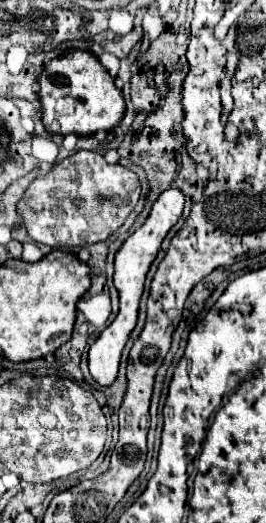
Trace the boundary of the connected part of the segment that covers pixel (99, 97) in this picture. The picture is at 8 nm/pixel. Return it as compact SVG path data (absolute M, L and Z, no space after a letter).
M69 51L63 57L45 63L45 73L39 81L39 99L43 103L43 125L51 133L93 135L101 129L109 131L119 125L125 115L125 99L117 89L115 79L89 51Z

